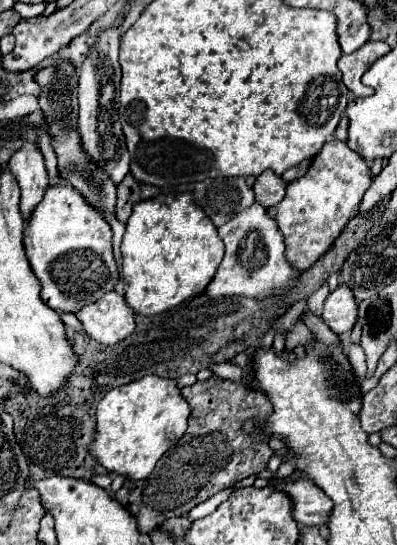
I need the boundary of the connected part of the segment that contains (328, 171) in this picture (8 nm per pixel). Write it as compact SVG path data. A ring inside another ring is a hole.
M329 140L319 156L313 158L305 176L287 184L285 198L267 210L285 238L285 258L295 270L309 268L341 234L345 224L359 214L359 204L371 186L367 162L343 140Z

